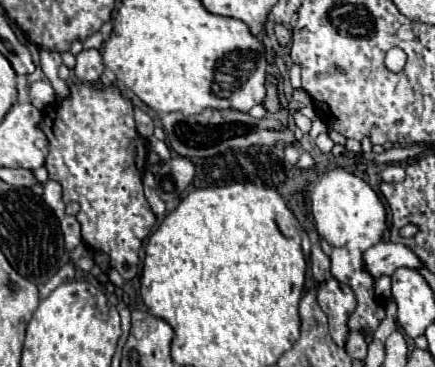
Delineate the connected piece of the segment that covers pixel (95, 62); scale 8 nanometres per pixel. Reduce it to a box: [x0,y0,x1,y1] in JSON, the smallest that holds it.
[73,49,105,83]

